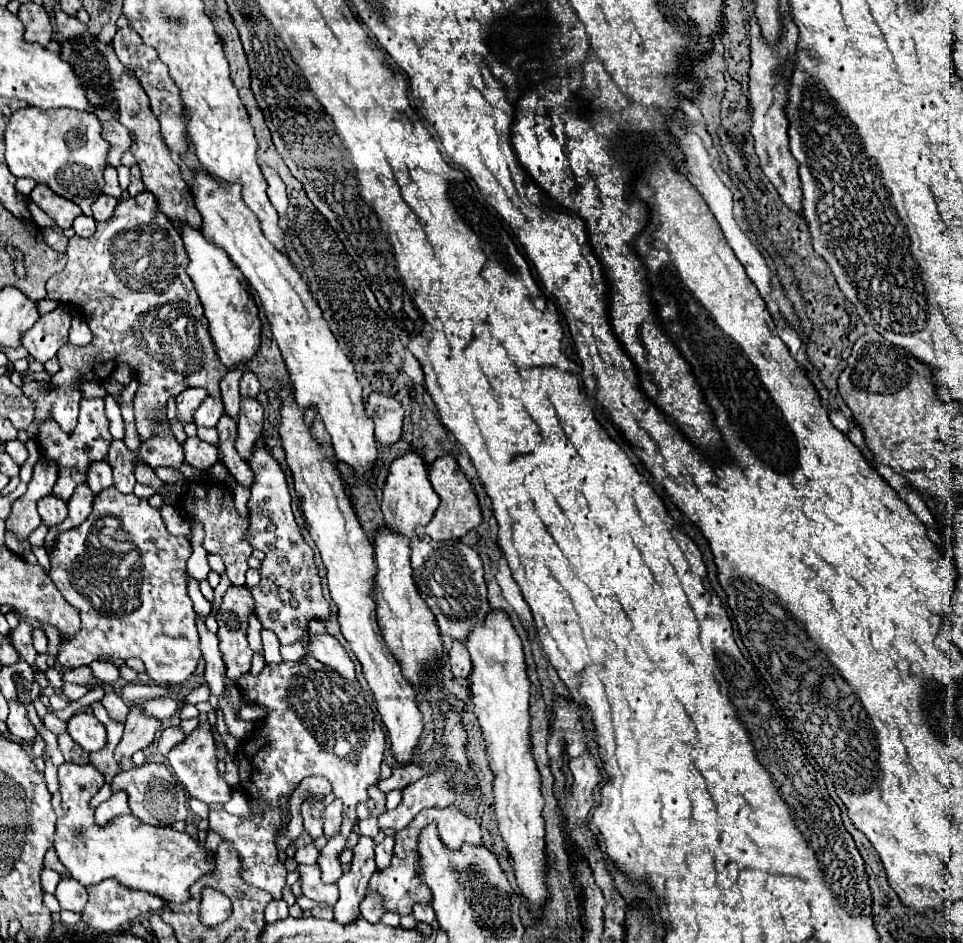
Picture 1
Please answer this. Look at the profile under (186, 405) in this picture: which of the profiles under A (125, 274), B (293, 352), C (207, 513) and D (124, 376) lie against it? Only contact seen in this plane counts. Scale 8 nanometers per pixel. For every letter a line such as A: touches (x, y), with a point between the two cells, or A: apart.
A: touches (194, 386)
B: apart
C: apart
D: apart

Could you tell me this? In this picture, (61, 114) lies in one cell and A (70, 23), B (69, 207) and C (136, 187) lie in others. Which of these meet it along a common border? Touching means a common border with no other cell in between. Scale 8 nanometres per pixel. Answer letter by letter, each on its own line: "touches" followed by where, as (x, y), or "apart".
A: apart
B: touches (59, 194)
C: apart

